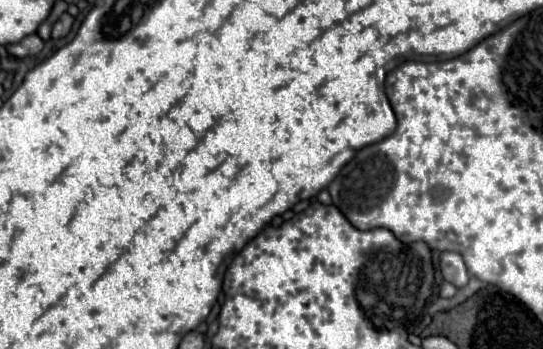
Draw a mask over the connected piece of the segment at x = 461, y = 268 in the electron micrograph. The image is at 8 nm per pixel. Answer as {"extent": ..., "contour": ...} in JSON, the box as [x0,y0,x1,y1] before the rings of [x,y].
{"extent":[439,253,469,287],"contour":[[[441,253],[439,269],[441,269],[443,279],[453,283],[455,287],[465,287],[469,281],[469,271],[459,253]]]}

